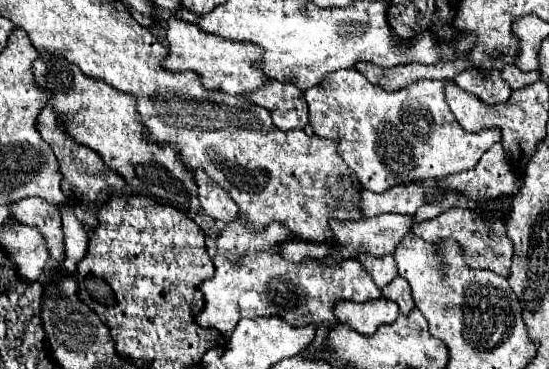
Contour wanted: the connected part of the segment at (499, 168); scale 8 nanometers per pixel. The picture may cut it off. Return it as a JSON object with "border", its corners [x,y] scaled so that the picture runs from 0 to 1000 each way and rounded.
{"border":[[[903,385],[889,412],[882,412],[860,461],[816,477],[798,499],[852,520],[856,537],[878,542],[878,531],[933,531],[951,504],[951,477],[936,477],[936,466],[929,466],[929,444],[914,434],[914,390]]]}

